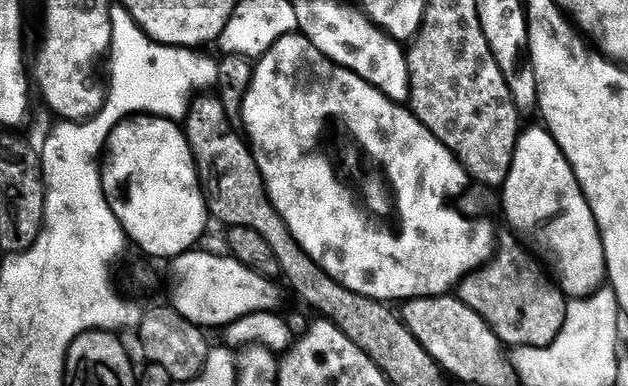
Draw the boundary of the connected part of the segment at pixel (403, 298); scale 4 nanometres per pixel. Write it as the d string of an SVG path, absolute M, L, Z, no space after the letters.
M282 84L282 88L278 88L278 100L274 100L274 104L270 104L270 108L266 108L266 104L262 104L262 108L242 108L240 120L250 120L250 129L245 131L245 135L248 136L254 132L254 139L249 143L250 147L258 144L258 148L262 148L262 156L255 156L254 161L258 167L262 164L261 168L258 169L259 175L266 172L266 176L261 179L261 183L265 183L270 180L270 189L265 192L274 192L274 200L269 203L271 207L278 204L277 208L282 208L282 213L278 216L281 219L286 216L284 223L290 220L290 224L287 226L288 230L294 228L291 232L291 238L294 241L300 243L299 247L306 244L303 249L305 251L310 248L310 252L314 252L314 263L321 268L323 273L334 272L334 275L330 279L333 280L335 276L338 279L336 283L340 283L342 280L346 280L343 287L350 284L348 291L352 291L353 288L358 288L355 294L361 296L364 292L370 292L367 298L370 300L380 300L383 302L391 302L390 300L400 300L399 302L407 302L409 300L418 300L418 292L436 292L439 296L445 296L455 286L460 285L462 282L458 276L450 276L450 280L438 280L438 276L434 276L434 280L426 280L426 276L422 276L422 280L410 280L410 276L398 276L398 272L394 272L394 260L390 260L390 256L394 256L394 240L390 240L390 236L386 236L386 232L382 232L382 228L374 228L374 224L370 224L370 220L366 220L366 216L358 216L358 208L354 208L354 200L350 200L350 192L346 192L346 188L342 188L342 184L338 184L338 180L334 180L334 172L330 172L330 164L326 164L326 156L314 156L314 144L318 144L318 124L294 124L294 112L298 112L298 108L302 108L302 96L290 96L290 92L286 92L286 84Z

